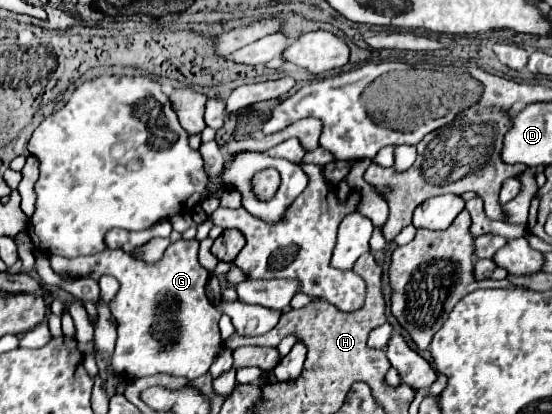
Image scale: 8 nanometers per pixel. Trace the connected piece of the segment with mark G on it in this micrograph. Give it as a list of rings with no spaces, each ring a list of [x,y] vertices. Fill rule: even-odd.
[[[179,239],[171,243],[163,257],[155,263],[145,263],[123,251],[105,249],[92,256],[66,259],[58,255],[50,258],[55,272],[67,273],[71,278],[92,277],[98,281],[102,275],[115,277],[121,283],[117,297],[109,303],[117,325],[117,341],[111,358],[115,373],[123,379],[137,379],[155,373],[167,373],[185,377],[189,381],[205,375],[219,351],[219,319],[221,313],[205,295],[205,283],[209,271],[205,271],[197,261],[199,241]],[[169,315],[169,325],[173,331],[163,337],[163,319]]]

